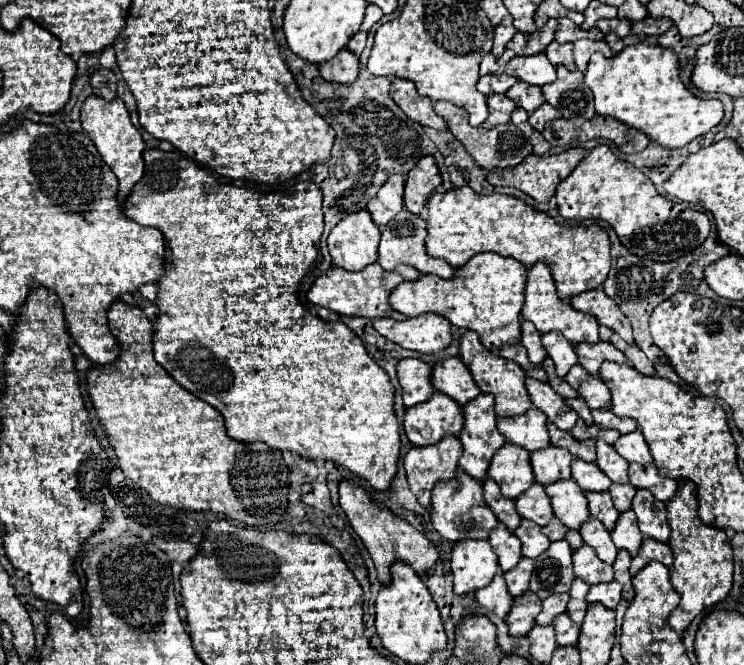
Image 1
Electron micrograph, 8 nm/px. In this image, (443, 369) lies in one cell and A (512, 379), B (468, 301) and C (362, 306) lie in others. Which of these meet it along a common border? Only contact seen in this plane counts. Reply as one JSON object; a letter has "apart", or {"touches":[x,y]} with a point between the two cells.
{"A":{"touches":[470,372]},"B":"apart","C":"apart"}

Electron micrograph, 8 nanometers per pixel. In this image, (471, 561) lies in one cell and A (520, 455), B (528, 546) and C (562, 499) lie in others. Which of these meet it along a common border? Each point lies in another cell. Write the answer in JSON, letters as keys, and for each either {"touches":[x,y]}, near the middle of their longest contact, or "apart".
{"A":"apart","B":"apart","C":"apart"}

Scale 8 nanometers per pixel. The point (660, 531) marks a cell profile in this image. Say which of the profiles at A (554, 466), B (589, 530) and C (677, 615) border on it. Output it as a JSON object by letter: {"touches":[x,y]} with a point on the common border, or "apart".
{"A":"apart","B":"apart","C":{"touches":[667,522]}}

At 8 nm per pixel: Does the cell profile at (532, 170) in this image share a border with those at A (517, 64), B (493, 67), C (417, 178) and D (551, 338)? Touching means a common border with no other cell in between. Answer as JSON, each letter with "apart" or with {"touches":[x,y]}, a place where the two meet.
{"A":"apart","B":"apart","C":"apart","D":"apart"}

